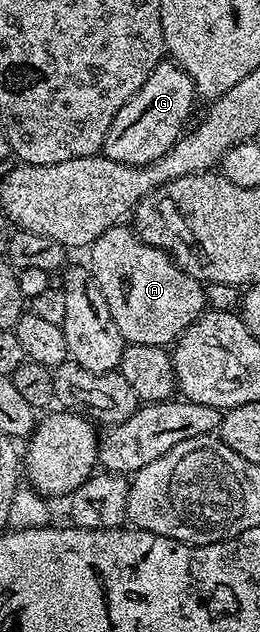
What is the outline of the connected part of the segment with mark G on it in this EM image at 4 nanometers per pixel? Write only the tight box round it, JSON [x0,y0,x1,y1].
[104,60,195,165]

